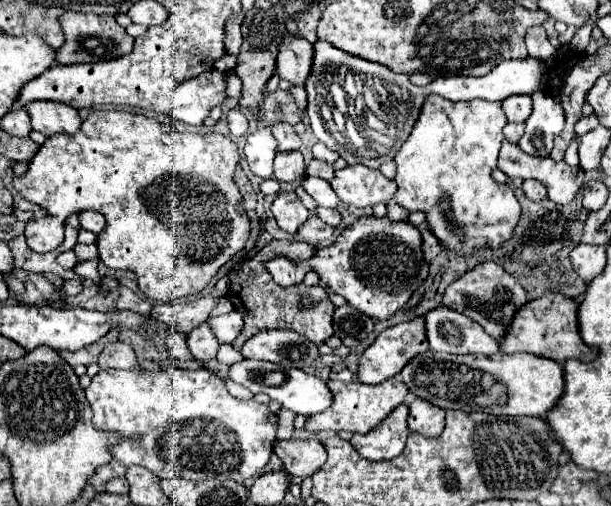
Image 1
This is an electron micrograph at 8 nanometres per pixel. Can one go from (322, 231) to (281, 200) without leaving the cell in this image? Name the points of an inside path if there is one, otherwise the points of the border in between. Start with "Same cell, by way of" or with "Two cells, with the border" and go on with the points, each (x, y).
Two cells, with the border (294, 237), (295, 234), (297, 234), (297, 232), (300, 230), (300, 227), (303, 227), (304, 223), (308, 222), (310, 213)

